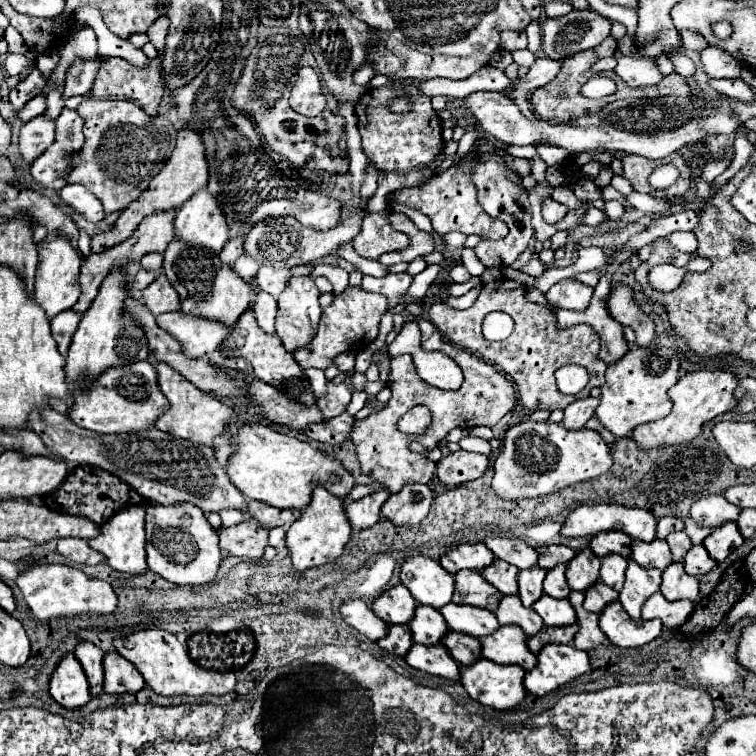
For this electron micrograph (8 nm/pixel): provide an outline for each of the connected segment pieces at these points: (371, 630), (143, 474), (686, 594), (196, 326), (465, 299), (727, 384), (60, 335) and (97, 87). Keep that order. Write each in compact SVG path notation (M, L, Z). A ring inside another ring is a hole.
M361 599L343 603L339 607L339 611L341 611L341 617L345 623L349 623L353 629L363 633L371 641L379 641L379 637L383 637L383 633L387 633L387 625Z
M45 407L45 409L33 409L27 425L31 427L31 431L35 431L41 441L51 449L53 455L59 455L63 461L67 461L67 465L95 465L101 469L107 469L109 473L115 473L121 481L125 481L127 485L131 485L141 497L145 497L149 503L159 503L159 505L173 505L173 503L193 503L199 509L203 509L205 513L209 511L221 511L221 509L229 509L229 507L239 507L245 509L249 507L249 513L263 525L277 527L277 525L291 525L293 521L299 519L301 511L299 509L275 509L271 505L263 505L259 501L251 501L247 503L245 497L239 493L239 489L235 489L225 473L225 469L217 463L215 459L215 451L213 447L207 445L199 445L199 443L191 443L185 439L173 439L173 435L163 433L155 427L149 427L145 431L135 431L135 433L115 433L115 435L99 435L87 429L77 427L73 421L69 421L65 415Z
M671 563L667 565L661 577L661 593L669 601L679 601L679 599L693 601L699 595L699 581L687 575L681 563Z
M179 311L159 315L157 323L179 343L183 343L183 351L189 357L205 357L207 353L215 351L229 333L229 327L219 321L199 315L185 315Z
M475 287L471 293L467 293L467 295L463 295L463 297L447 297L445 303L447 303L449 307L453 307L453 309L467 309L467 307L471 307L471 305L475 303L479 291L481 291L481 287Z
M691 371L683 375L677 385L669 389L669 397L673 401L673 409L667 417L639 425L633 431L633 439L641 449L653 449L659 445L675 445L695 439L701 433L703 423L715 419L721 413L735 409L737 399L733 395L739 379L731 371Z
M63 311L59 313L57 317L51 319L51 329L53 329L53 337L59 345L59 353L65 355L69 345L71 345L71 339L77 331L77 325L81 321L81 315L75 313L75 311Z
M115 57L107 59L103 69L99 69L95 85L91 89L91 97L95 99L133 99L137 101L135 105L139 105L151 117L157 115L163 95L165 95L165 87L163 87L163 73L159 61L153 61L143 67L135 67L129 61L115 59Z

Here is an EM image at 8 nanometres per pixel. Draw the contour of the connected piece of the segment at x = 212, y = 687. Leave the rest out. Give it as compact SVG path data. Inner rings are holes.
M145 629L137 633L129 633L127 637L117 637L113 641L115 651L127 661L135 663L145 683L159 695L223 695L231 693L237 685L235 673L213 671L199 667L191 657L187 643L181 643L177 635L163 629Z

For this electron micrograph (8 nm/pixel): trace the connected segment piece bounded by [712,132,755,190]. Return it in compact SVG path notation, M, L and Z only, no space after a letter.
M737 132L734 142L735 156L731 165L712 182L712 190L720 189L727 183L743 166L747 164L755 147L747 140L746 134Z

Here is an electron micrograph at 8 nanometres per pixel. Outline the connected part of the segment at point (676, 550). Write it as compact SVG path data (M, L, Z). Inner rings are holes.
M673 531L673 533L669 533L665 537L665 541L671 547L671 553L673 553L671 559L673 561L683 561L687 549L691 549L691 539L689 539L689 535L685 531Z

